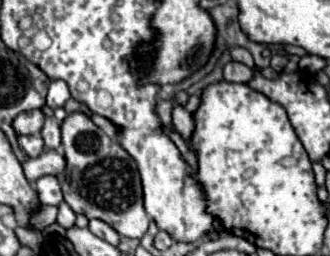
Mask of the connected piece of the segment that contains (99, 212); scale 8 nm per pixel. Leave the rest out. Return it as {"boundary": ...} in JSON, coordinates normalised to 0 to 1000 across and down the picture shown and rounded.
{"boundary":[[[248,438],[206,445],[188,477],[188,570],[200,617],[200,703],[188,719],[194,789],[230,836],[333,875],[364,922],[430,930],[455,852],[436,820],[424,680],[400,609]]]}

